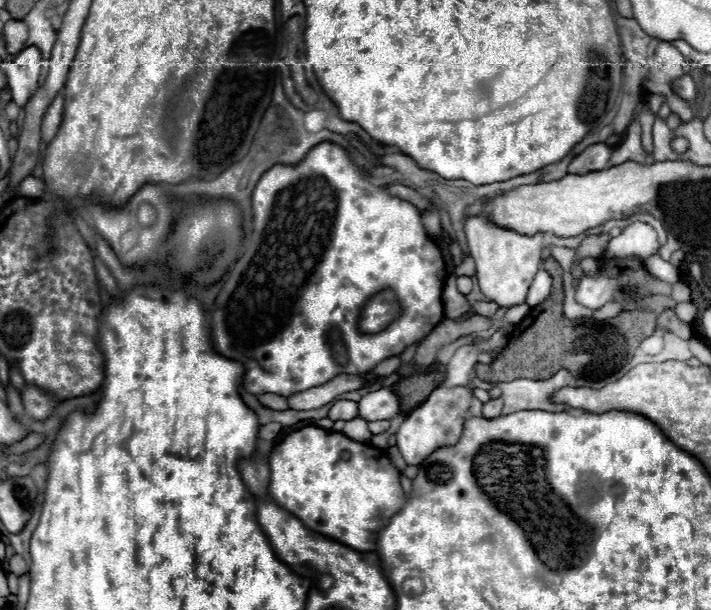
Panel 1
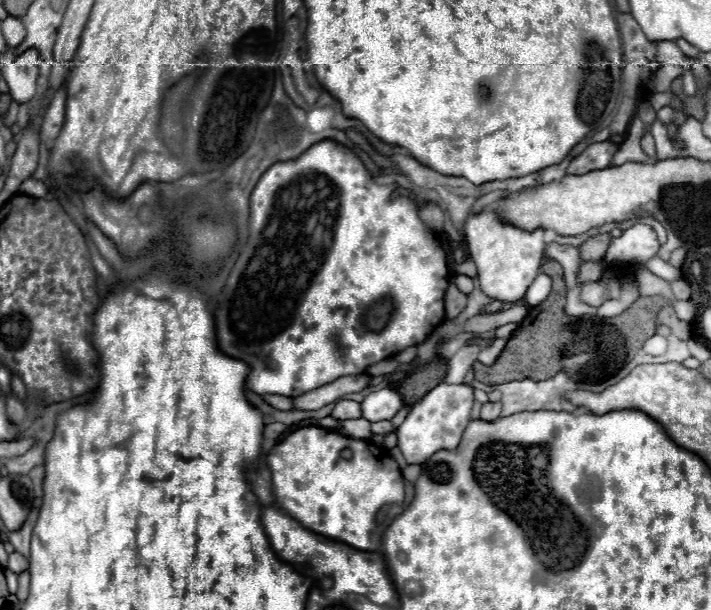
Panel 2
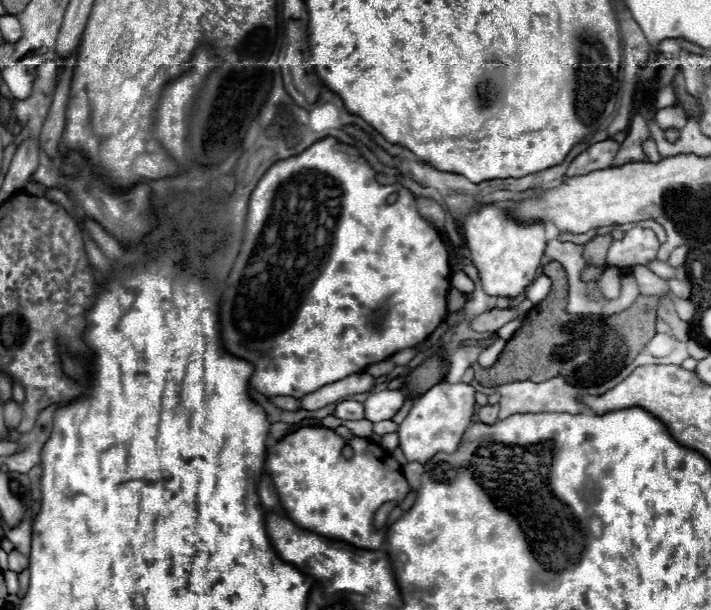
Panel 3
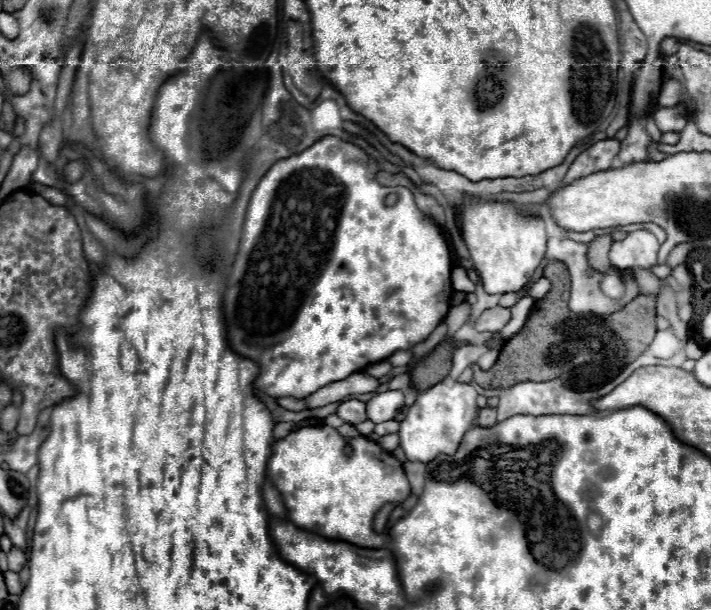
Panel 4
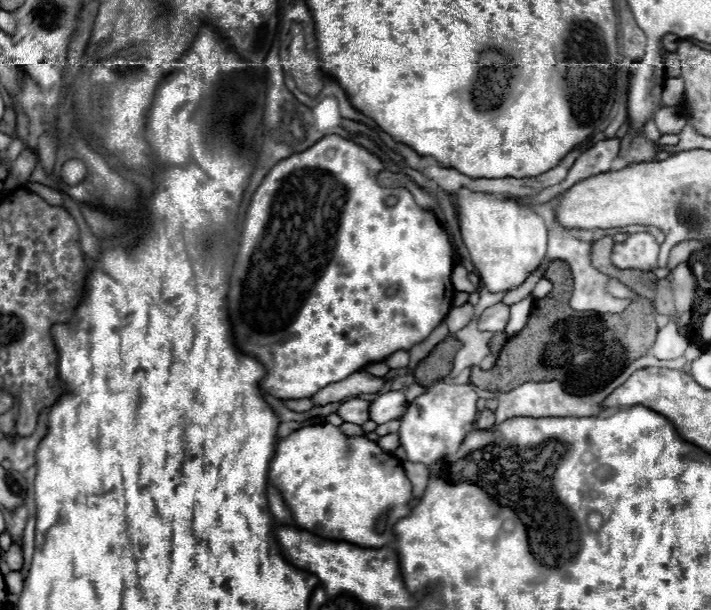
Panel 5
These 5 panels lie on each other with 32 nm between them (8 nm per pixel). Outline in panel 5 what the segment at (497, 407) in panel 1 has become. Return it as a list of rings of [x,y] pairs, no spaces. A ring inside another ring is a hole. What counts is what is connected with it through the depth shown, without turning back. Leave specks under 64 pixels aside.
[[[482,410],[478,414],[478,420],[476,420],[478,428],[492,428],[494,424],[496,424],[496,414],[492,410]]]

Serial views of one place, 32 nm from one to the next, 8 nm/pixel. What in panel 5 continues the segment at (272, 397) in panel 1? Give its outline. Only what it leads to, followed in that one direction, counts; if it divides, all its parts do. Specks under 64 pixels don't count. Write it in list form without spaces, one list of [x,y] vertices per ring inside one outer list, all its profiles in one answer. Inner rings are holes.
[[[300,398],[300,400],[282,400],[286,408],[294,410],[294,412],[306,412],[312,410],[312,402],[308,398]]]

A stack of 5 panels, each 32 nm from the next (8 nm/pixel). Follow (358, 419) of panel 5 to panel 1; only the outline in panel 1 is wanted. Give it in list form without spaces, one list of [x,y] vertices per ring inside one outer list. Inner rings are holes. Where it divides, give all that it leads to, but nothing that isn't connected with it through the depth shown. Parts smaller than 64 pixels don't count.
[[[338,400],[328,412],[330,420],[352,420],[358,416],[358,404],[352,400]]]

